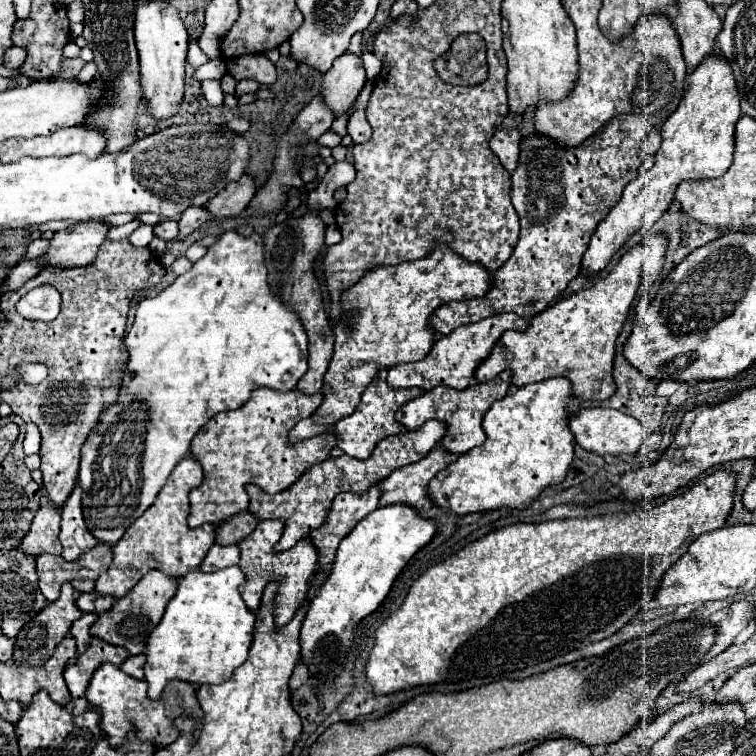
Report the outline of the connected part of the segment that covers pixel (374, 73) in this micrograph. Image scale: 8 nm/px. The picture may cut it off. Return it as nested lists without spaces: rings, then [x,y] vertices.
[[[362,49],[362,60],[367,79],[375,79],[382,70],[381,61],[367,49]]]

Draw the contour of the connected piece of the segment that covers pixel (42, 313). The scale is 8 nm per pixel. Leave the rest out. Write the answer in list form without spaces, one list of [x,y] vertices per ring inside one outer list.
[[[52,285],[36,287],[18,301],[18,313],[32,321],[52,321],[60,313],[60,293]]]

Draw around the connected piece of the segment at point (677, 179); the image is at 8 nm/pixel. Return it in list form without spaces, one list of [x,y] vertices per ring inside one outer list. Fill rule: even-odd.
[[[706,57],[698,69],[686,77],[686,89],[678,109],[662,123],[662,145],[656,151],[652,169],[634,177],[622,193],[616,207],[598,223],[596,233],[584,253],[580,273],[596,277],[612,259],[612,255],[638,231],[652,227],[672,203],[672,195],[682,181],[698,181],[720,177],[734,159],[734,127],[740,119],[738,89],[724,57]]]

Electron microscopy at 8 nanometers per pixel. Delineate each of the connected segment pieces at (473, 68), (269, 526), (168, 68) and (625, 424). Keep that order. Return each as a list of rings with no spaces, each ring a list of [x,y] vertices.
[[[476,33],[454,39],[452,49],[434,63],[438,75],[452,85],[480,85],[488,75],[486,43]]]
[[[282,519],[258,521],[258,527],[246,539],[242,539],[242,543],[238,543],[238,547],[240,547],[240,563],[238,563],[238,567],[246,575],[246,581],[244,581],[244,585],[240,585],[238,591],[240,591],[244,603],[246,603],[246,607],[250,611],[258,609],[260,599],[262,599],[262,591],[264,591],[264,587],[268,583],[280,583],[280,587],[276,591],[276,595],[280,595],[280,597],[308,595],[308,579],[312,577],[312,573],[316,569],[316,561],[318,561],[316,549],[308,539],[302,539],[290,551],[274,553],[274,545],[282,537],[282,529],[284,529]]]
[[[150,1],[140,3],[136,11],[136,47],[140,59],[140,87],[142,97],[148,105],[148,113],[154,119],[174,117],[184,99],[184,63],[188,51],[188,33],[178,15],[178,11],[170,3]]]
[[[580,409],[580,413],[570,419],[570,431],[574,435],[574,441],[582,449],[592,451],[600,457],[608,453],[610,455],[634,455],[646,437],[646,431],[638,419],[616,409]]]

